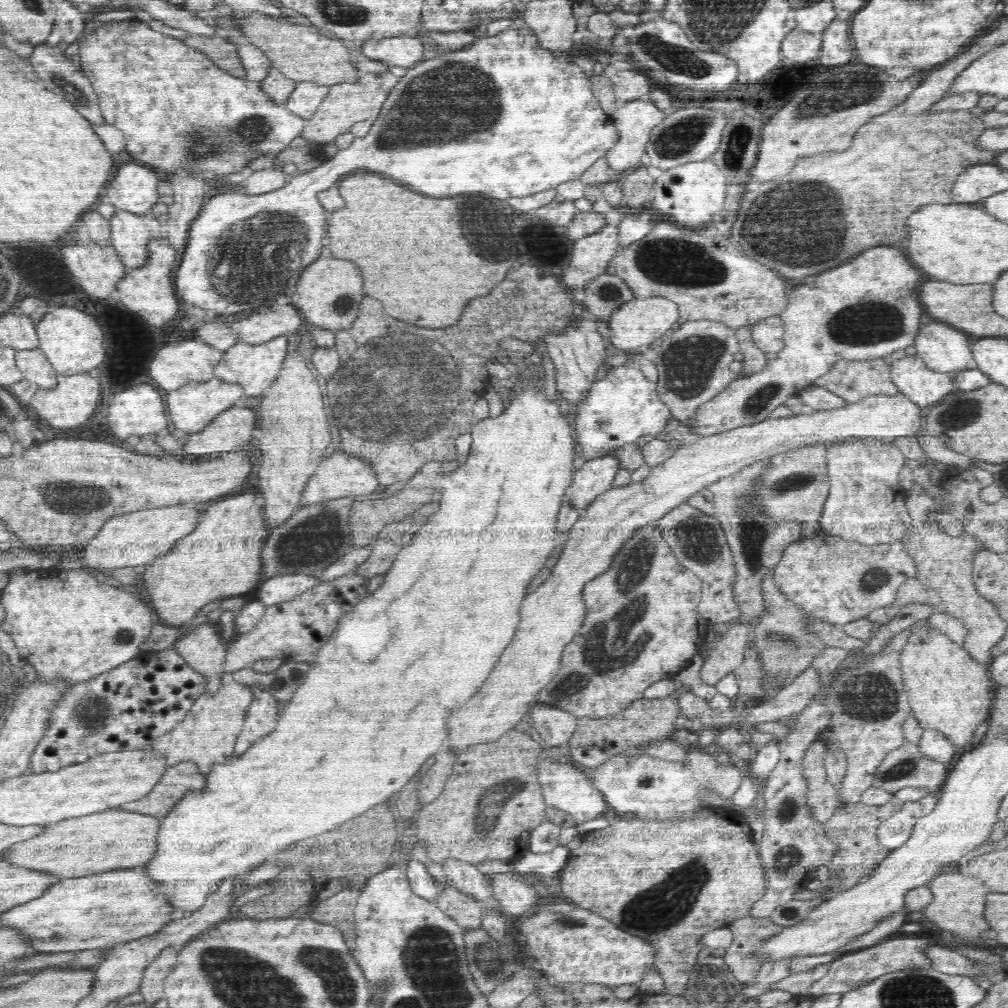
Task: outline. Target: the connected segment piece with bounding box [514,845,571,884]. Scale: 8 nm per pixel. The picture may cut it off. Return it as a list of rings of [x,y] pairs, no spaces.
[[[558,845],[550,852],[544,854],[536,854],[526,850],[520,855],[518,860],[515,860],[514,871],[520,875],[534,872],[538,876],[554,878],[554,880],[548,880],[548,884],[552,884],[556,880],[557,875],[567,865],[570,854],[568,846],[562,845]]]

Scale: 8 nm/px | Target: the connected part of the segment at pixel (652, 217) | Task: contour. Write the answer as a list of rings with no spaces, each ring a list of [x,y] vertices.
[[[630,209],[623,211],[622,218],[617,222],[618,242],[621,247],[638,242],[649,232],[652,232],[654,225],[659,221],[658,215],[653,210]]]

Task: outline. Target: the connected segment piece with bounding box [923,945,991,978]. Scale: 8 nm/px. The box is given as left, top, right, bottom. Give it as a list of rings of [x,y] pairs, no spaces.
[[[930,945],[923,950],[923,953],[930,959],[931,968],[938,972],[949,975],[966,975],[976,978],[984,971],[991,971],[991,968],[983,968],[975,964],[973,960],[958,954],[955,950],[940,945]]]

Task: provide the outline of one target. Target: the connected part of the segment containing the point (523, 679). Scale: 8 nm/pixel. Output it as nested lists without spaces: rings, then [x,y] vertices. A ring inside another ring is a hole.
[[[898,392],[894,395],[875,394],[867,396],[865,399],[855,403],[848,403],[842,408],[835,408],[824,412],[806,410],[800,416],[766,418],[762,422],[736,427],[729,431],[724,431],[712,436],[696,436],[696,441],[686,442],[675,448],[674,454],[662,462],[652,467],[650,476],[640,482],[630,483],[628,486],[614,488],[601,493],[589,504],[581,513],[580,519],[576,521],[574,527],[568,532],[568,540],[564,544],[564,550],[558,558],[555,566],[551,568],[551,576],[548,580],[532,592],[532,596],[526,596],[520,608],[520,624],[518,632],[514,634],[514,640],[506,648],[506,652],[500,656],[496,670],[490,672],[486,686],[478,690],[478,694],[468,700],[462,708],[450,712],[448,718],[448,728],[450,728],[450,748],[460,748],[466,750],[469,746],[492,742],[498,740],[505,732],[519,727],[528,718],[528,706],[532,704],[534,696],[542,692],[546,684],[552,682],[552,678],[560,670],[560,660],[562,660],[562,650],[566,644],[570,644],[584,624],[586,616],[586,604],[584,598],[578,598],[580,592],[584,590],[586,582],[590,582],[594,576],[600,576],[606,572],[618,554],[618,548],[622,548],[626,540],[630,540],[634,534],[645,527],[646,524],[662,519],[670,510],[686,503],[693,495],[704,489],[708,484],[712,484],[726,476],[732,476],[749,464],[771,458],[774,455],[794,450],[804,445],[818,444],[824,442],[832,445],[846,439],[880,439],[886,442],[897,442],[914,435],[922,424],[922,407],[908,400],[906,396]]]

